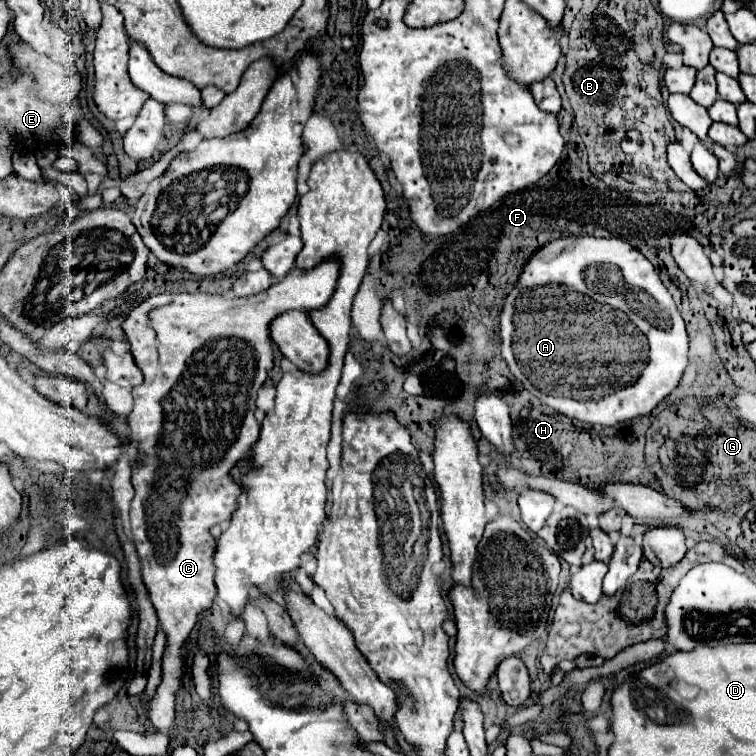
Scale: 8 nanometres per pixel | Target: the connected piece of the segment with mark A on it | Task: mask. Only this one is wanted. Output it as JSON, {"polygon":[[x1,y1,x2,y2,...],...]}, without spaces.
{"polygon":[[562,238,562,240,554,240,548,242,546,246,542,246,522,268,520,280,516,284,516,288,508,294,504,310,500,314,500,338,502,338,502,358,508,362,512,374,524,384,524,388,528,388,536,398,540,398,542,402,546,402,550,408,554,408,556,412,588,422,588,424,602,424,602,426,612,426,618,422,628,422,636,416,644,416,650,414,682,380,682,374,688,366,688,334,686,334,686,326,684,320,680,316,680,312,676,310,676,304,670,296,670,292,666,290,666,286,662,284,660,276,656,274,654,266,650,264,650,260,646,260,646,256,636,250,634,246,630,246,624,240,618,238]]}

